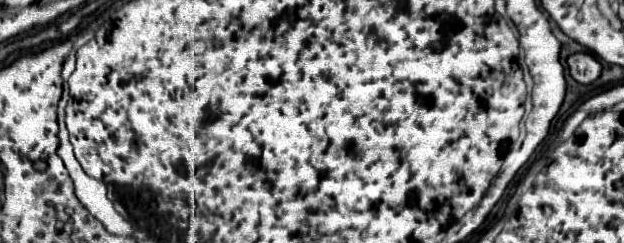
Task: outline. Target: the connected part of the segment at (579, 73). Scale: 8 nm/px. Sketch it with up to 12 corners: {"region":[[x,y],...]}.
{"region":[[588,52],[568,58],[572,78],[592,84],[600,78],[600,62]]}

